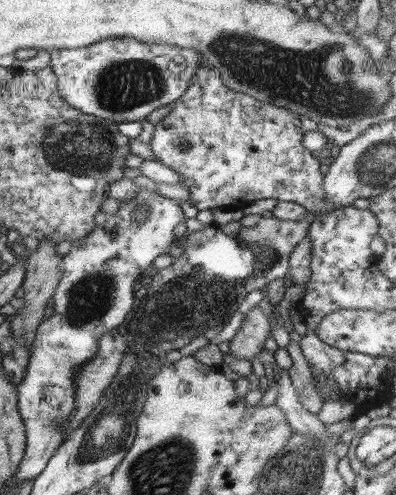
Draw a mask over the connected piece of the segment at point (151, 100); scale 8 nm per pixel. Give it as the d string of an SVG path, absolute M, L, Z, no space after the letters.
M106 38L88 47L64 48L50 51L50 68L57 77L58 93L74 109L96 115L116 123L142 121L159 107L180 99L190 87L196 71L203 66L203 55L194 48L181 48L172 44L142 43L139 39Z

